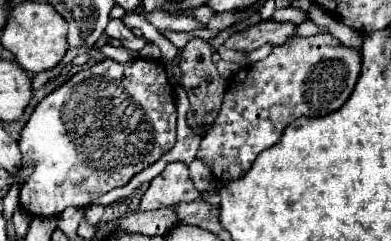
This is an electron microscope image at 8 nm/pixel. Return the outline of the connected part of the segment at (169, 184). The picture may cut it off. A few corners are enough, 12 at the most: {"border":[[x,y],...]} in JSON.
{"border":[[170,162],[142,196],[140,210],[201,199],[218,206],[218,190],[198,192],[188,164]]}

